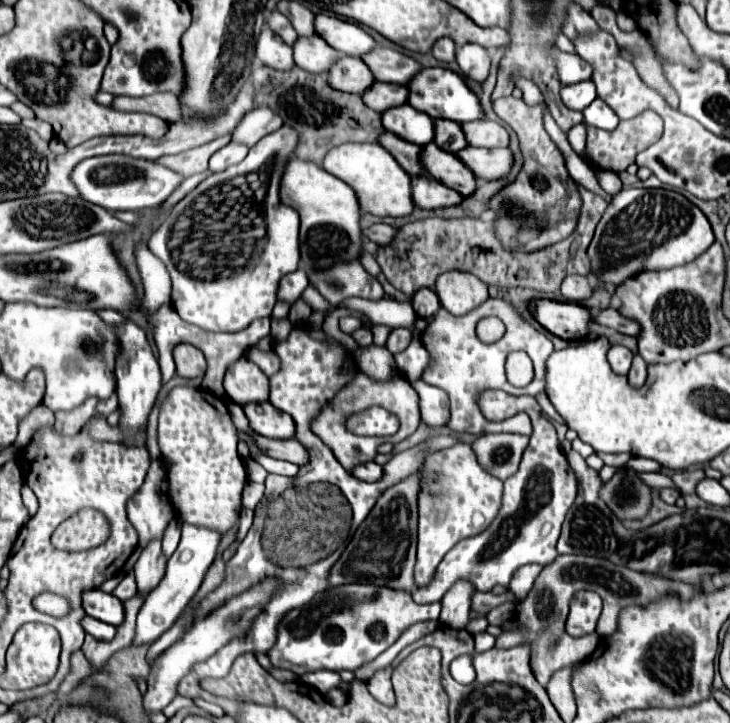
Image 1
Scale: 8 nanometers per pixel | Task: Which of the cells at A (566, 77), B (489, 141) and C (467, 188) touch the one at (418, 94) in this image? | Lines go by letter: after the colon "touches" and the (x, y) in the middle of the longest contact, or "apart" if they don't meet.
A: apart
B: touches (473, 121)
C: apart

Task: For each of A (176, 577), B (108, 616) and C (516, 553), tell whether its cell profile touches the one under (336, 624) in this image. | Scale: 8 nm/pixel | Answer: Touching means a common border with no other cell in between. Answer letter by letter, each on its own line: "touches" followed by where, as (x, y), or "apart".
A: apart
B: apart
C: touches (422, 603)

